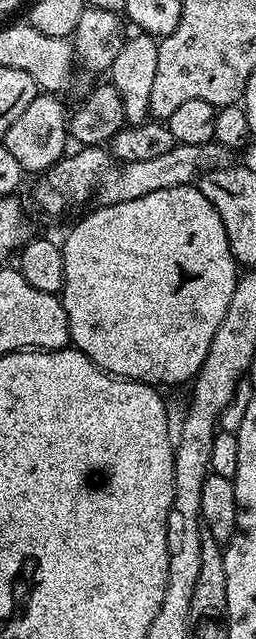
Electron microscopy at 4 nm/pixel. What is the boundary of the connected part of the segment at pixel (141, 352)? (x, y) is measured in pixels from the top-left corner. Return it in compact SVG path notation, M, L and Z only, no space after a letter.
M180 185L179 187L167 187L163 191L151 191L151 195L143 195L143 199L127 199L127 203L115 203L114 205L103 205L94 208L94 213L89 213L63 240L63 275L65 276L65 286L61 288L60 298L65 304L67 311L67 323L69 324L69 340L81 353L87 354L91 360L104 369L106 373L113 374L114 377L124 377L126 381L143 381L147 385L162 387L161 385L181 385L192 382L196 378L197 372L201 370L201 364L207 359L207 351L211 347L211 339L215 339L215 331L219 331L219 323L223 323L223 315L227 315L227 307L231 307L231 295L235 295L235 287L239 276L239 266L236 259L231 255L231 247L227 243L227 231L223 227L223 219L219 219L219 211L215 211L213 204L201 193L200 188L193 185Z

